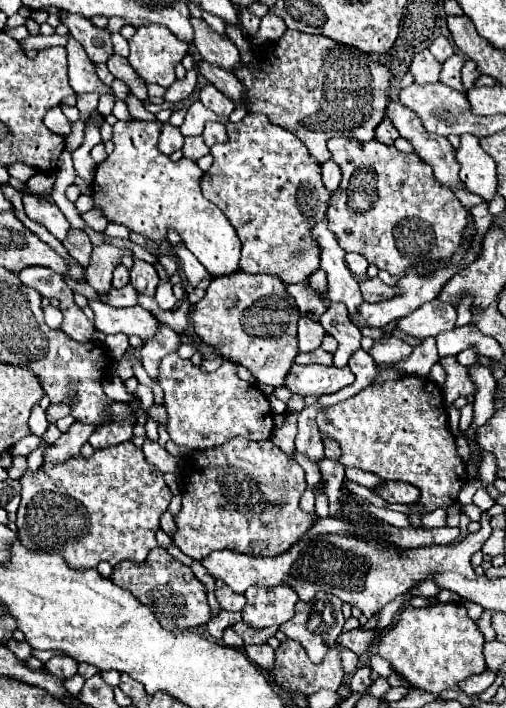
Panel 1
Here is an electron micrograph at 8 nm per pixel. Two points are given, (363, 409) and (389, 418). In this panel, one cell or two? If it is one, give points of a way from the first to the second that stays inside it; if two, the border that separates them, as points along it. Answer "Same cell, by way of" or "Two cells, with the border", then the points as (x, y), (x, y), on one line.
Same cell, by way of (375, 416)

